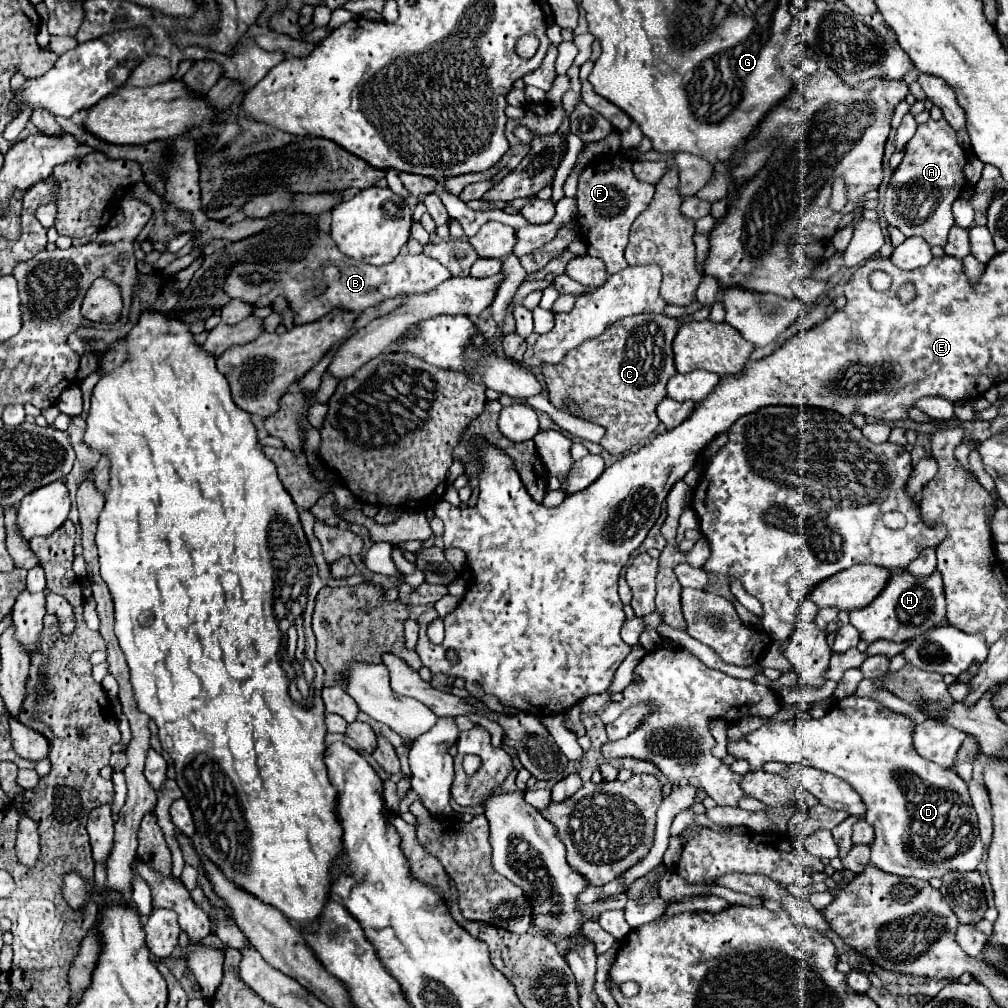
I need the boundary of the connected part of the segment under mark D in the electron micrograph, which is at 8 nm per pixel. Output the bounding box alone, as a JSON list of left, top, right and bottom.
[726,696,986,880]

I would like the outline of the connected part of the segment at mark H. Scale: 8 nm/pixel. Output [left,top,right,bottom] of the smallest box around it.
[850,570,946,644]

